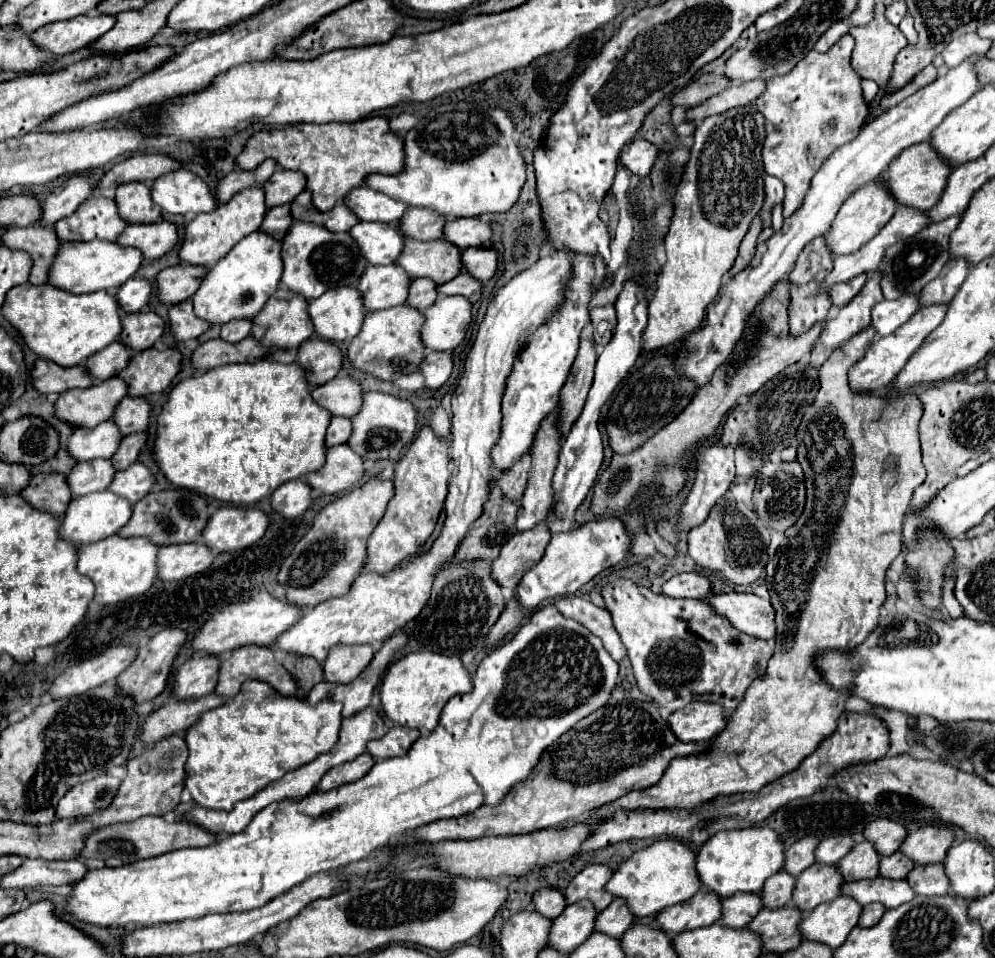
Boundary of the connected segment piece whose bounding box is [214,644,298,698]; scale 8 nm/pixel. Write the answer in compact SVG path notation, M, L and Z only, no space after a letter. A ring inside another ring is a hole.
M246 646L246 648L236 648L234 652L230 652L230 656L226 656L222 662L220 662L220 670L218 670L218 684L214 688L214 694L218 696L224 696L224 698L232 698L238 694L240 686L244 680L262 680L270 686L274 686L274 690L278 694L284 694L284 696L296 696L298 688L294 686L296 682L292 680L292 676L284 670L282 664L276 662L274 654L270 648L266 646Z

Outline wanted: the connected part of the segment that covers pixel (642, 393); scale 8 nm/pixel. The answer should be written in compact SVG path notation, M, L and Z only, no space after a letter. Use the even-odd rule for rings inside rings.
M656 356L648 360L642 368L634 370L620 384L608 408L608 414L604 418L608 442L614 452L626 454L630 450L636 450L654 434L654 430L666 426L670 420L674 420L674 416L678 416L688 406L698 386L692 380L678 376L672 366L674 366L674 358Z

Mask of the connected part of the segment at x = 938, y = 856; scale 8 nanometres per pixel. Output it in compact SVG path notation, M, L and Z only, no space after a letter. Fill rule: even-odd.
M922 826L910 832L902 844L902 852L910 856L916 864L934 864L946 858L950 844L954 842L954 832L948 826Z

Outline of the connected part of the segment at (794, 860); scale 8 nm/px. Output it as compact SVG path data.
M804 836L802 840L794 842L788 850L786 850L786 866L784 870L790 872L792 876L802 874L808 866L814 864L814 848L820 844L822 838L818 836Z

